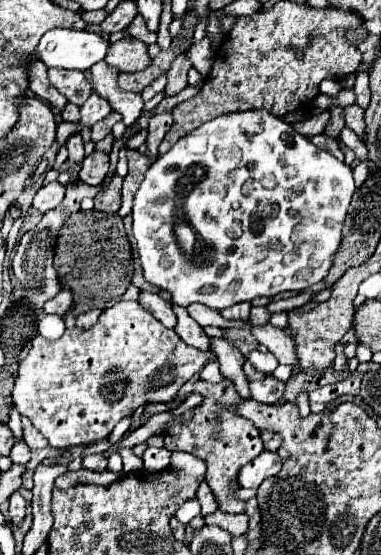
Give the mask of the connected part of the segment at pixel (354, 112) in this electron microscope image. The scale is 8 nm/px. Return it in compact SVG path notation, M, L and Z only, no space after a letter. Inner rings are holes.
M356 104L342 108L342 116L346 120L346 126L354 130L360 138L364 138L364 110L358 108Z

